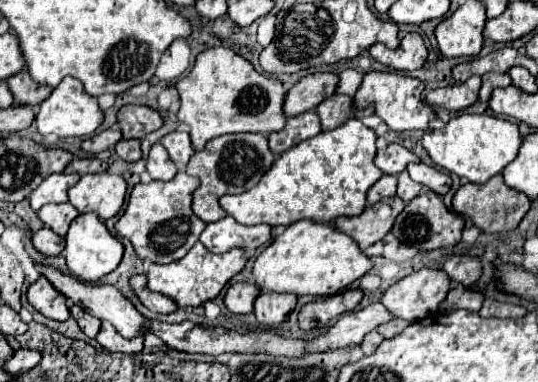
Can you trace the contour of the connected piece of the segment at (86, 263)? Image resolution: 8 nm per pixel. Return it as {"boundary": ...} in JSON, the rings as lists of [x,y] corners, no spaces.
{"boundary":[[[80,214],[72,224],[70,230],[66,234],[66,248],[64,248],[64,256],[66,256],[66,264],[70,268],[70,272],[84,280],[84,282],[98,282],[100,278],[108,276],[112,270],[116,270],[116,266],[122,260],[122,244],[106,230],[104,222],[96,216],[96,214]]]}

